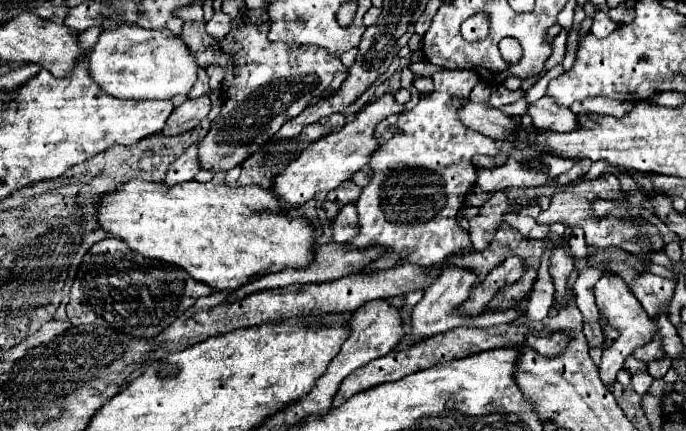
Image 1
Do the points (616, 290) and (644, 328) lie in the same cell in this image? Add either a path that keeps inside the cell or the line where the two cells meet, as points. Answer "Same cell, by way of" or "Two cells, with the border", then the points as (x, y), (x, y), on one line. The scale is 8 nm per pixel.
Same cell, by way of (619, 308), (634, 325)

